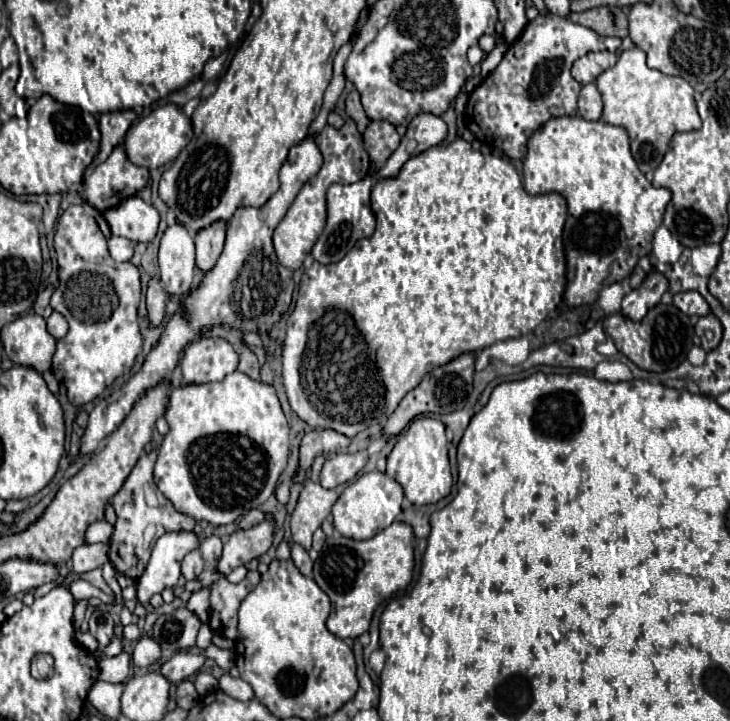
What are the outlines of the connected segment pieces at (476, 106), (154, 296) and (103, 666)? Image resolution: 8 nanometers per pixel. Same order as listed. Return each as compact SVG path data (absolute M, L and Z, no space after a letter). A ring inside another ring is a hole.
M553 13L545 17L539 15L523 29L523 43L521 37L517 37L509 45L499 67L469 95L465 125L479 141L497 147L511 159L523 159L527 153L527 139L537 127L551 117L577 115L581 84L571 75L573 61L589 51L607 49L615 53L619 47L621 39L617 37L601 39L593 29L565 21ZM491 105L497 107L495 115L491 115Z
M153 279L149 281L149 289L147 289L147 319L151 323L151 327L159 327L163 317L165 317L165 291L161 281Z
M127 653L99 661L99 679L101 681L123 683L127 675L129 675L129 655Z

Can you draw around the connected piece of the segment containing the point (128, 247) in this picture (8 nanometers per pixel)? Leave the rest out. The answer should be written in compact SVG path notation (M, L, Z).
M111 237L109 239L109 253L115 261L129 261L133 257L133 243L125 237Z

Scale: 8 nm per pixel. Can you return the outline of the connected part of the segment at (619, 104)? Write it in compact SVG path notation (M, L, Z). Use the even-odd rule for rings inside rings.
M639 47L623 51L615 67L597 77L597 87L603 95L603 121L627 129L633 159L643 173L653 171L661 163L673 133L701 129L693 87L681 77L669 77L657 69L649 69L645 53Z

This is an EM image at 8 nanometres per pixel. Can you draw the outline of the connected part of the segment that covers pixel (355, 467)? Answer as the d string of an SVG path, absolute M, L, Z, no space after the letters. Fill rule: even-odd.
M357 451L357 453L339 453L333 455L325 461L323 471L321 471L321 487L325 489L335 489L337 485L349 483L357 477L357 473L365 467L367 463L367 453Z

